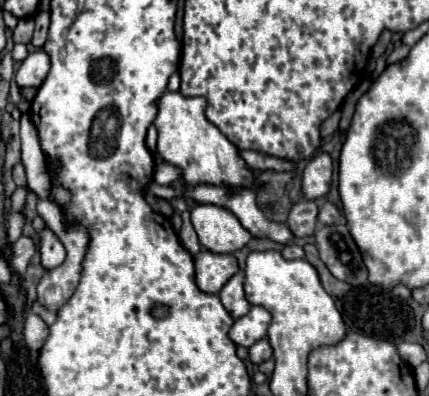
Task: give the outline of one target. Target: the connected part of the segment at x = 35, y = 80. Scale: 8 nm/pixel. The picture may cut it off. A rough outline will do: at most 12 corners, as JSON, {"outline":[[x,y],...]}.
{"outline":[[40,48],[28,54],[16,72],[22,88],[38,88],[50,70],[50,56]]}

